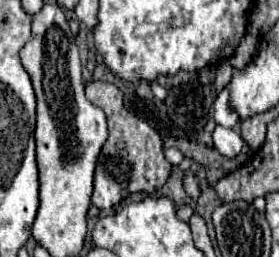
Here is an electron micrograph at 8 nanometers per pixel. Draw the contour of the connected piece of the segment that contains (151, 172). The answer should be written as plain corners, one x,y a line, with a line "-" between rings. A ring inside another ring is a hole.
90,82
86,84
86,98
104,110
108,118
110,136
102,146
98,164
96,164
96,178
94,178
94,194
92,204
100,210
112,210
112,206
120,204
126,196
136,192
152,194
160,190
172,174
172,164
164,158
162,152
162,138
160,134
148,126
144,120
136,118
122,106
122,92
110,82

